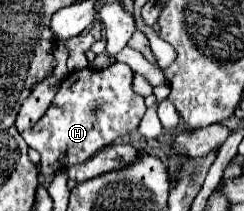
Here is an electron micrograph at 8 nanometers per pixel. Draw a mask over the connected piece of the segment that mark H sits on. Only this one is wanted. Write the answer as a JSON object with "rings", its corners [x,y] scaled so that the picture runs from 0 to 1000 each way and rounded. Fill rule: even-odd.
{"rings":[[[463,299],[430,332],[357,318],[299,336],[250,384],[193,536],[135,611],[86,630],[102,678],[168,735],[168,820],[217,829],[242,801],[291,791],[291,773],[340,773],[340,754],[365,754],[389,716],[570,602],[594,488],[586,460],[537,422],[537,374],[545,336],[520,308]]]}

